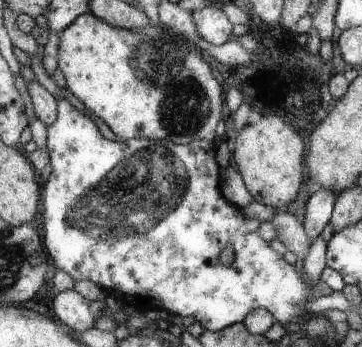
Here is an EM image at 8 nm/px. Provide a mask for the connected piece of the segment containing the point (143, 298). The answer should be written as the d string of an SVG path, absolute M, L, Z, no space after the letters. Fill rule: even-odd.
M57 98L57 119L53 125L47 126L46 147L50 152L52 171L44 182L43 190L43 239L51 259L55 260L55 269L67 273L75 282L81 280L93 281L112 296L130 304L137 311L148 311L152 309L167 309L180 317L195 317L201 322L204 330L221 331L226 327L234 326L236 323L244 323L247 315L253 310L266 309L279 323L298 323L299 317L309 315L312 312L306 309L306 299L313 299L307 285L299 279L295 273L295 266L289 265L281 254L276 252L270 242L264 240L260 235L260 227L263 222L256 218L244 215L241 207L229 203L221 193L221 167L219 165L199 165L207 159L207 149L199 145L198 140L189 144L174 144L172 141L161 139L146 140L124 139L122 141L111 141L103 137L99 125L90 115L84 115L78 111L66 98ZM226 247L233 250L237 255L237 261L229 265L220 263L220 255Z

